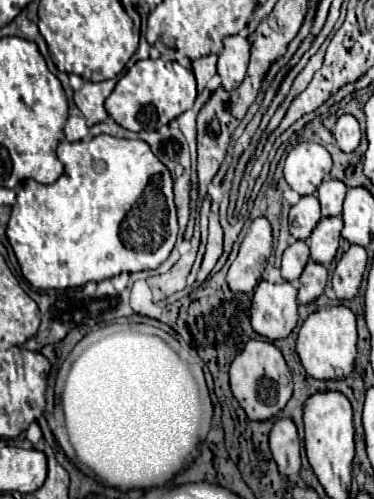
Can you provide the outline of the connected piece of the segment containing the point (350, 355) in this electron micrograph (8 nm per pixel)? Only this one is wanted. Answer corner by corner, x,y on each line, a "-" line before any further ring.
325,307
317,313
311,313
301,325
297,337
297,353
309,377
319,381
341,381
347,379
353,371
357,357
357,327
355,315
347,307

